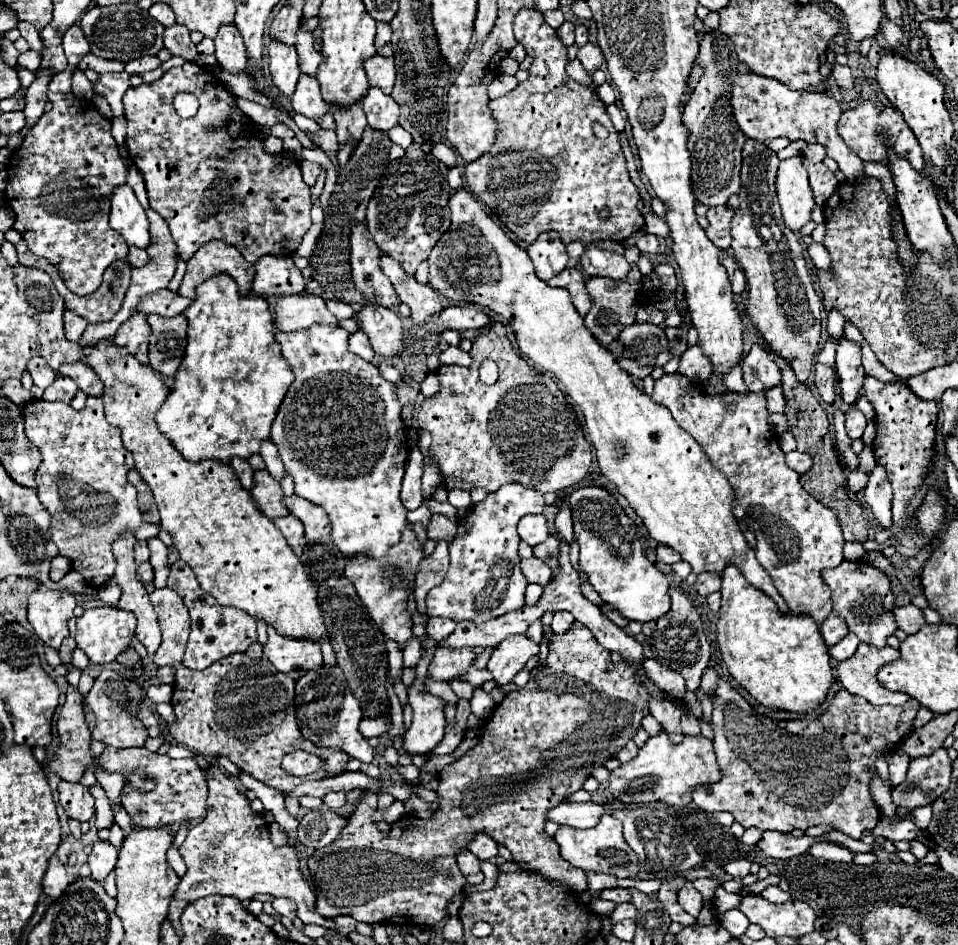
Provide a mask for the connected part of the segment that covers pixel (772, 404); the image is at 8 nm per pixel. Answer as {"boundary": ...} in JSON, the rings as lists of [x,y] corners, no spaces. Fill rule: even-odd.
{"boundary":[[[782,386],[770,388],[764,396],[766,396],[766,400],[768,400],[768,404],[766,404],[768,412],[778,412],[778,414],[786,412],[786,398],[784,398],[784,394],[782,394]]]}

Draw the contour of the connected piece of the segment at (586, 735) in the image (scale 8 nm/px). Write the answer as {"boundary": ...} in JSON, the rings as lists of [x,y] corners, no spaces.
{"boundary":[[[572,622],[568,632],[552,636],[548,656],[542,664],[532,668],[528,684],[520,690],[508,692],[502,704],[494,708],[482,724],[482,738],[478,744],[462,758],[442,768],[436,790],[440,806],[432,818],[422,820],[406,814],[394,822],[388,832],[382,832],[376,822],[372,822],[378,802],[376,792],[362,794],[340,836],[330,846],[316,850],[308,860],[316,886],[316,912],[330,920],[340,914],[348,914],[358,922],[432,928],[436,922],[446,918],[446,904],[450,898],[464,890],[466,878],[458,870],[456,854],[480,832],[486,832],[498,844],[504,844],[512,852],[514,860],[526,870],[538,872],[548,882],[564,884],[576,894],[586,892],[586,872],[564,862],[556,840],[544,832],[544,824],[548,820],[546,814],[550,808],[566,802],[572,792],[580,790],[594,768],[604,766],[608,758],[614,758],[620,748],[626,746],[640,728],[640,720],[648,714],[648,696],[656,690],[660,688],[654,682],[648,686],[636,684],[628,662],[612,664],[610,652],[596,642],[592,632],[584,628],[582,622]]]}

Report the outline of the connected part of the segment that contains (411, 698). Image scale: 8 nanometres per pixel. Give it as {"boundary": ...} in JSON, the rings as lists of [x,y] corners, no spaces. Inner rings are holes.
{"boundary":[[[422,656],[422,662],[418,662],[416,670],[420,672],[416,676],[416,680],[412,682],[412,686],[408,686],[408,702],[412,706],[412,726],[406,730],[404,734],[404,750],[410,754],[430,754],[432,748],[444,738],[444,728],[446,728],[446,720],[444,720],[444,700],[438,696],[432,696],[424,690],[424,660],[430,660],[426,656]]]}

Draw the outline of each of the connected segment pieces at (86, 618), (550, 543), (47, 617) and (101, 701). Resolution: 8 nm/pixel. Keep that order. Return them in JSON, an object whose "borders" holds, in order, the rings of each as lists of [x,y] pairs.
{"borders":[[[[102,606],[102,608],[88,608],[84,614],[76,620],[76,646],[90,658],[92,664],[106,664],[116,660],[116,656],[130,646],[130,638],[134,636],[136,628],[136,616],[132,612],[114,608],[114,606]]],[[[550,534],[550,538],[548,538],[546,542],[534,546],[534,556],[538,556],[540,560],[544,560],[544,562],[552,568],[552,572],[556,574],[556,572],[560,570],[560,566],[558,566],[558,558],[560,558],[560,540],[558,540],[554,534]]],[[[40,586],[28,598],[28,622],[44,644],[58,650],[68,636],[68,620],[74,606],[76,598],[70,592]]],[[[114,676],[114,678],[96,678],[94,688],[84,698],[84,704],[94,712],[96,726],[92,730],[92,738],[104,742],[106,746],[114,748],[128,748],[128,746],[144,746],[148,738],[148,730],[138,718],[138,710],[144,704],[144,690],[130,678]]]]}

